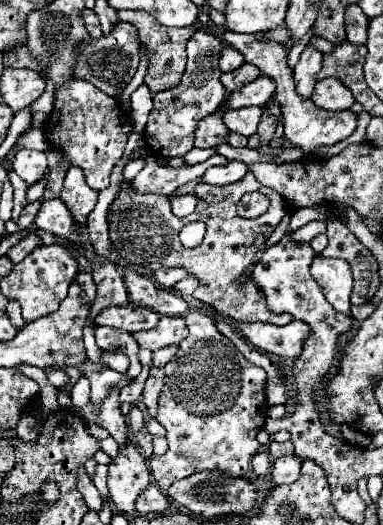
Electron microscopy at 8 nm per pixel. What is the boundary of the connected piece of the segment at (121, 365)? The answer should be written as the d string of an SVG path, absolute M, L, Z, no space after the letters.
M104 352L101 357L101 362L120 373L125 373L129 367L129 360L125 354L110 356L110 354Z

